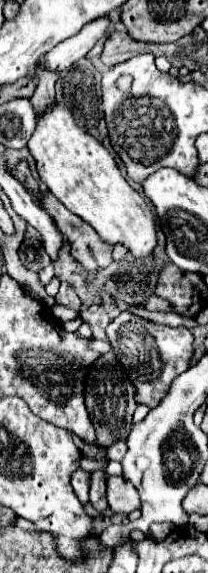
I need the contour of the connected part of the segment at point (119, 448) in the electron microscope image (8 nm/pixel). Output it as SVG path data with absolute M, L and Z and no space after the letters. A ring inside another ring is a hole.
M116 441L107 448L107 458L121 462L127 452L127 445L124 441Z

